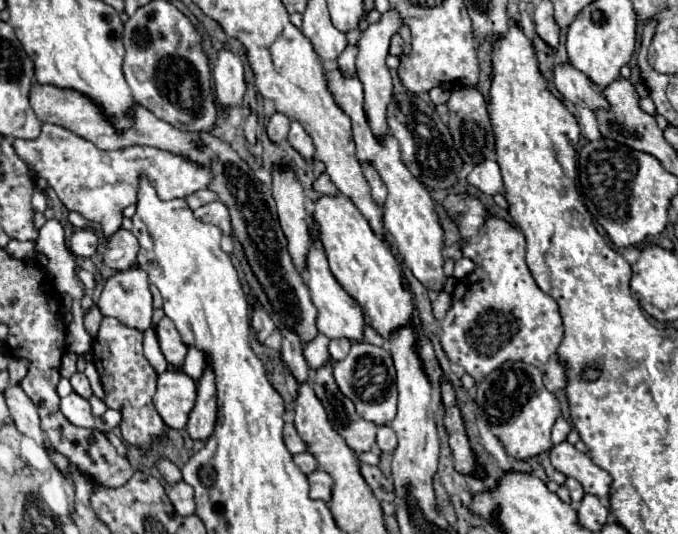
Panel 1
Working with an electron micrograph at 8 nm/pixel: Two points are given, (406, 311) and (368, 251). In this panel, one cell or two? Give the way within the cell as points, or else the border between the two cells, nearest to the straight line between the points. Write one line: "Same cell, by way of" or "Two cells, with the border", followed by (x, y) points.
Same cell, by way of (395, 311), (373, 267)

